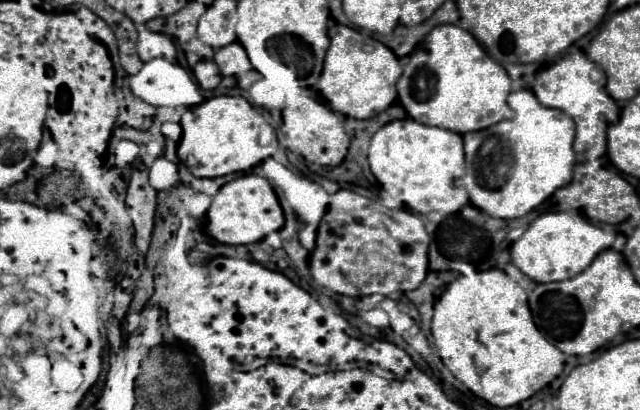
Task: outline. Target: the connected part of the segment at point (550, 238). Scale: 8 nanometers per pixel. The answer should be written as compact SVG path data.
M559 211L559 213L543 213L539 215L529 229L511 245L513 263L533 281L551 283L571 279L603 251L609 249L615 241L615 235L591 223L587 217L575 211Z

